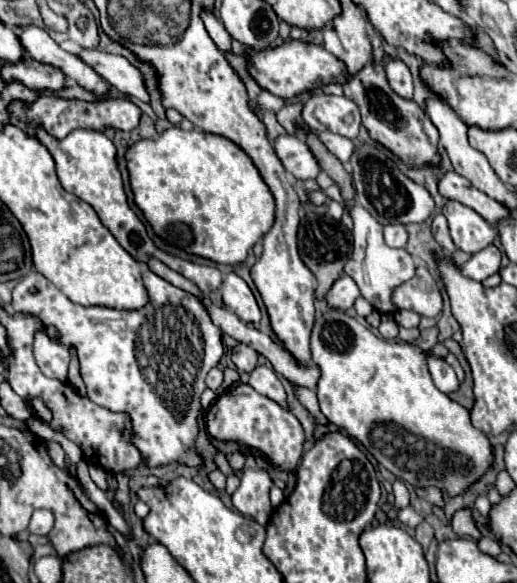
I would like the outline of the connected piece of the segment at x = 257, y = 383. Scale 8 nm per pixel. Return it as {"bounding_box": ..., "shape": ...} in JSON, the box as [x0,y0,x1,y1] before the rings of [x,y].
{"bounding_box":[248,366,288,408],"shape":[[[258,366],[252,374],[250,374],[250,382],[248,382],[258,394],[274,400],[276,404],[280,404],[282,408],[288,408],[286,402],[286,390],[278,378],[278,374],[268,368],[268,366]]]}

